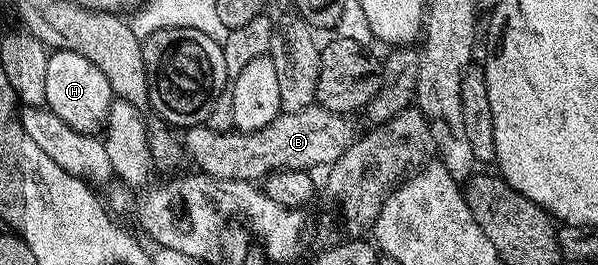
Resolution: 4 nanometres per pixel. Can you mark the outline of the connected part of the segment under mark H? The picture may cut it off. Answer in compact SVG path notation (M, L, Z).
M51 50L47 57L45 84L45 106L52 113L56 113L60 121L72 125L74 131L85 135L93 135L103 130L110 103L116 96L108 85L108 77L104 77L104 73L100 73L100 69L96 69L96 65L88 61L88 57L75 51Z

